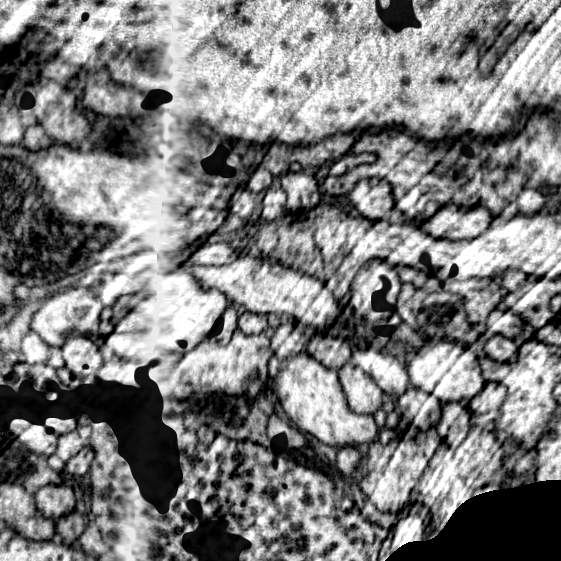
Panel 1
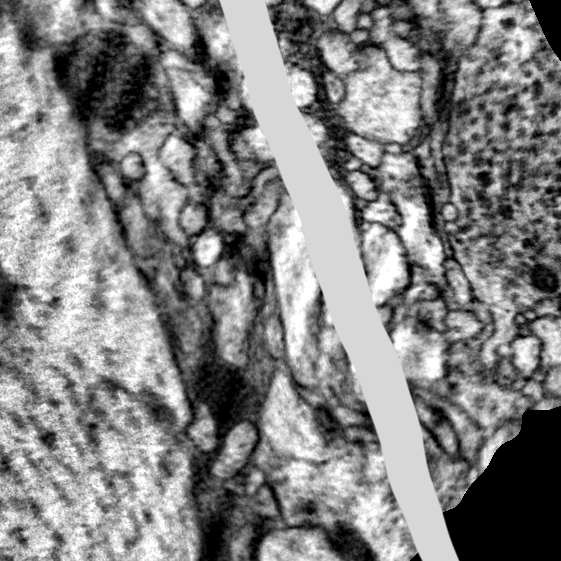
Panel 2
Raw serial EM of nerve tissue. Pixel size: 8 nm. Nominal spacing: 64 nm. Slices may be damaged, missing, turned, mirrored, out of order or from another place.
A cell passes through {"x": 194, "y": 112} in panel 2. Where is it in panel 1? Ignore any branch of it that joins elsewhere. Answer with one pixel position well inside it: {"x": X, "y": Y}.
{"x": 456, "y": 222}

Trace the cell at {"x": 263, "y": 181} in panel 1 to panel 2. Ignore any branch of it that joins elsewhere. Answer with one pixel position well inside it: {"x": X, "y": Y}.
{"x": 194, "y": 286}

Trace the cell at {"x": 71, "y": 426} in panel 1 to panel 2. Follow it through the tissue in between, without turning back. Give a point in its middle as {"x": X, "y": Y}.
{"x": 526, "y": 358}

